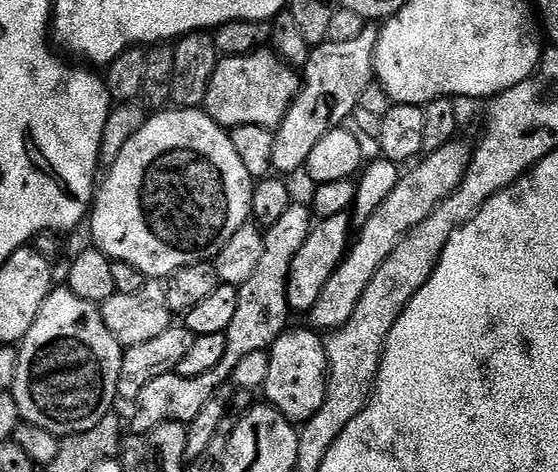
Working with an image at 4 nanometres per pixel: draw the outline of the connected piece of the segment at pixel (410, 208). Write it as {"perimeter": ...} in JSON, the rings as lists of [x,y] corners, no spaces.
{"perimeter":[[[455,139],[437,149],[435,153],[425,154],[413,166],[415,169],[411,173],[403,172],[399,176],[396,187],[392,187],[392,195],[388,195],[388,199],[384,199],[384,203],[380,203],[380,207],[376,207],[376,211],[372,211],[372,215],[367,221],[361,222],[359,229],[362,230],[359,233],[357,230],[342,262],[336,267],[336,271],[328,279],[328,283],[320,291],[320,295],[314,300],[308,320],[311,321],[309,324],[315,330],[333,331],[344,327],[344,323],[348,323],[348,319],[352,317],[352,311],[356,311],[356,303],[360,303],[368,283],[372,283],[376,271],[380,271],[380,267],[386,262],[388,255],[395,249],[403,236],[420,223],[424,223],[424,219],[428,219],[430,212],[441,201],[448,199],[448,195],[452,195],[452,191],[456,191],[456,187],[464,179],[471,156],[471,146],[466,146],[462,139]]]}

